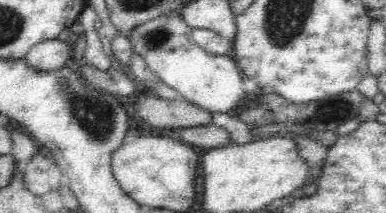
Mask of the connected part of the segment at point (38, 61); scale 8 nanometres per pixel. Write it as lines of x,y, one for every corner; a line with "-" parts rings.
55,39
33,46
24,62
40,72
55,72
63,68
70,57
73,57
73,41
61,42

